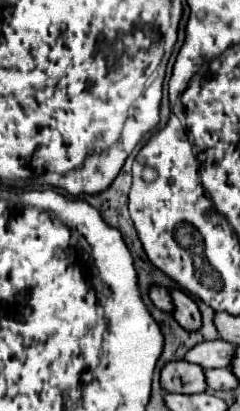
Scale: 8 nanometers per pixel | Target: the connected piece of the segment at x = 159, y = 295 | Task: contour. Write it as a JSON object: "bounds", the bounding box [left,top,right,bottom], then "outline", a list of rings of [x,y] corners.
{"bounds":[149,286,173,312],"outline":[[[151,286],[151,288],[149,288],[149,298],[151,298],[151,302],[153,302],[159,310],[163,310],[163,312],[171,312],[171,310],[173,310],[169,292],[167,292],[167,288],[163,288],[163,286]]]}

